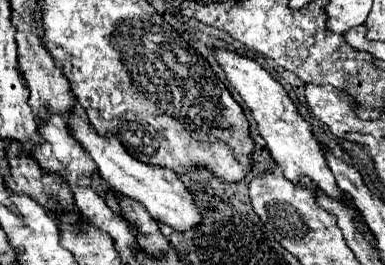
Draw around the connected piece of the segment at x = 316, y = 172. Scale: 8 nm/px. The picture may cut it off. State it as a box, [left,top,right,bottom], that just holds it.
[215,48,343,198]

